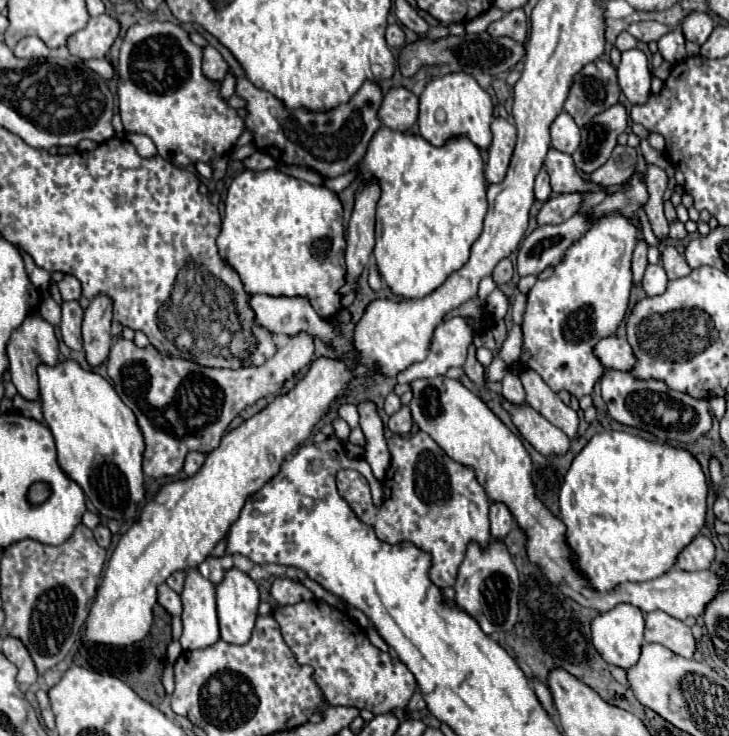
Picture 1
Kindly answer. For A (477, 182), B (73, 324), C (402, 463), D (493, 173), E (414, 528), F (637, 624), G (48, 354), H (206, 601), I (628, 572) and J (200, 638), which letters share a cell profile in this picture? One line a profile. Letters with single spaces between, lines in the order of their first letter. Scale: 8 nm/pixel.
A
B
C E
D
F
G
H J
I

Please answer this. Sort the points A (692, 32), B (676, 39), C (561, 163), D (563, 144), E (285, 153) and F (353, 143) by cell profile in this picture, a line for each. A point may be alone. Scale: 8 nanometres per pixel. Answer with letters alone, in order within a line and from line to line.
A
B
C
D
E F

